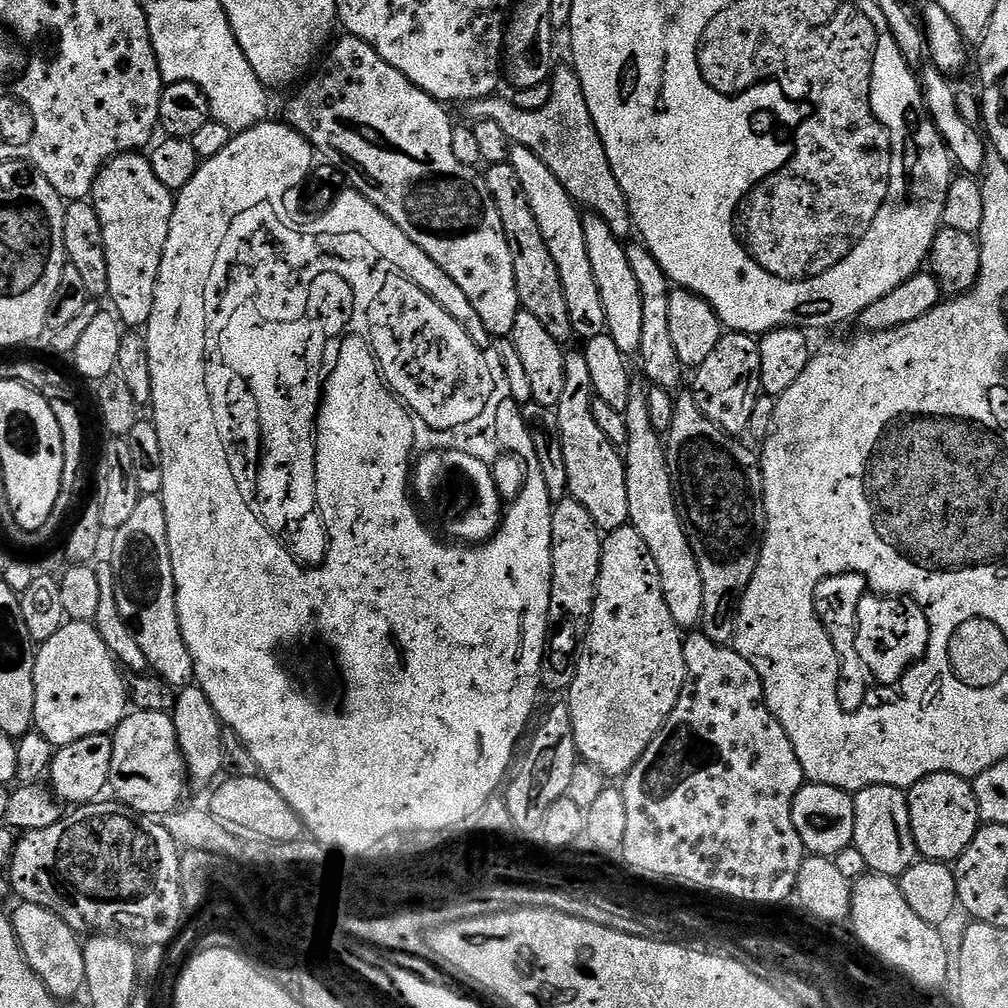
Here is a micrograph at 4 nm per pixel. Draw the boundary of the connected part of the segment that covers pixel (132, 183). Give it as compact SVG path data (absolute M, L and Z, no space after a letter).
M124 152L109 160L98 174L90 199L94 210L98 210L98 222L102 222L102 238L106 242L106 271L110 278L107 299L112 300L111 307L120 317L121 325L132 330L143 329L150 314L154 314L154 290L158 286L166 238L170 238L170 218L176 205L174 194L162 186L162 182L158 182L158 174L154 174L154 166L147 155Z

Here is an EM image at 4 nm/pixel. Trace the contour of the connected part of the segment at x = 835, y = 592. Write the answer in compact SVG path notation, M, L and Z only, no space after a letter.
M844 573L844 575L834 575L824 579L824 581L820 581L818 586L816 586L814 594L815 612L818 614L819 620L823 623L824 629L830 635L835 652L839 654L841 664L839 694L841 701L852 708L857 707L860 702L858 701L860 694L859 684L866 688L869 685L871 686L873 681L868 667L859 660L855 646L857 610L867 590L865 577L856 573Z

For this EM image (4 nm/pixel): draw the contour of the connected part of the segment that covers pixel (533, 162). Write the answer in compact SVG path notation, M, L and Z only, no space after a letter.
M513 144L512 152L508 156L508 163L514 166L514 171L518 174L518 179L522 181L522 186L526 189L526 198L530 202L530 210L534 210L534 219L538 221L538 230L542 230L542 239L546 242L551 256L554 258L554 266L558 266L558 275L562 278L562 290L566 290L566 306L570 310L570 326L572 327L573 337L587 342L590 338L598 338L605 335L608 331L606 326L606 313L602 310L602 298L598 295L598 282L594 282L594 269L590 267L590 258L586 254L586 234L582 234L582 222L584 216L581 209L566 194L566 186L554 178L554 174L534 154L534 150L526 150L526 146Z

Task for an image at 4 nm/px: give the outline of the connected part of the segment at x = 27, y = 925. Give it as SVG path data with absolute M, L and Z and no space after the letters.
M20 902L17 905L17 908L10 912L12 929L22 954L36 977L44 983L46 990L55 996L57 1001L67 1002L79 997L85 991L86 978L84 944L81 937L70 926L66 926L66 922L58 918L58 914L37 904Z

